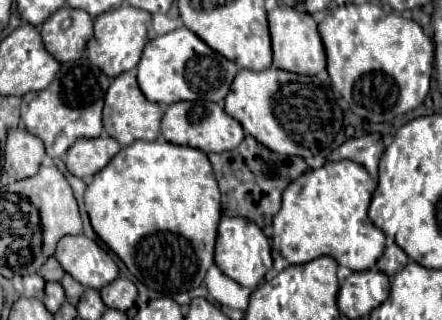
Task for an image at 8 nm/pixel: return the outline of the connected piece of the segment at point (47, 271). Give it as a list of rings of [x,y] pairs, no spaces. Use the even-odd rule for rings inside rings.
[[[49,257],[47,263],[41,267],[39,275],[41,275],[45,281],[61,281],[63,275],[65,275],[65,271],[63,271],[63,267],[57,263],[55,257]]]

